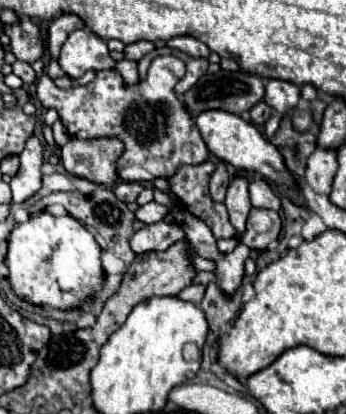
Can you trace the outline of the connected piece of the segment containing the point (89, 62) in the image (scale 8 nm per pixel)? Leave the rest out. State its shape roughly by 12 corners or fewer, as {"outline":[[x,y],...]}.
{"outline":[[75,29],[61,47],[69,77],[115,69],[107,41]]}

